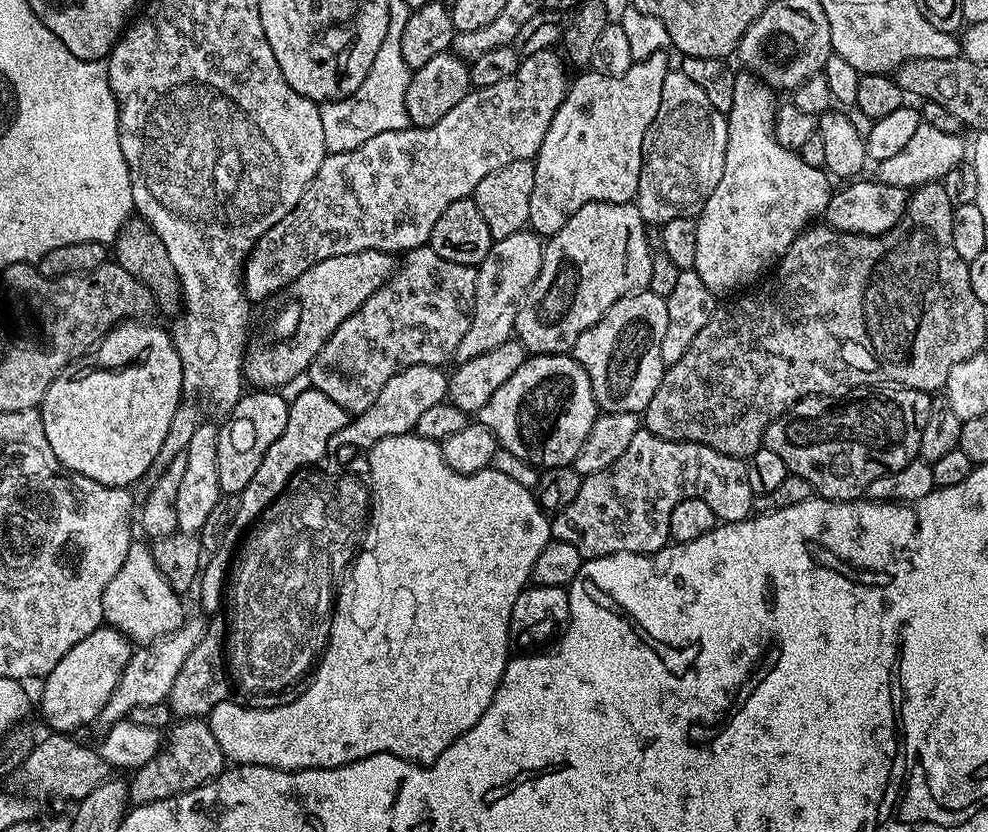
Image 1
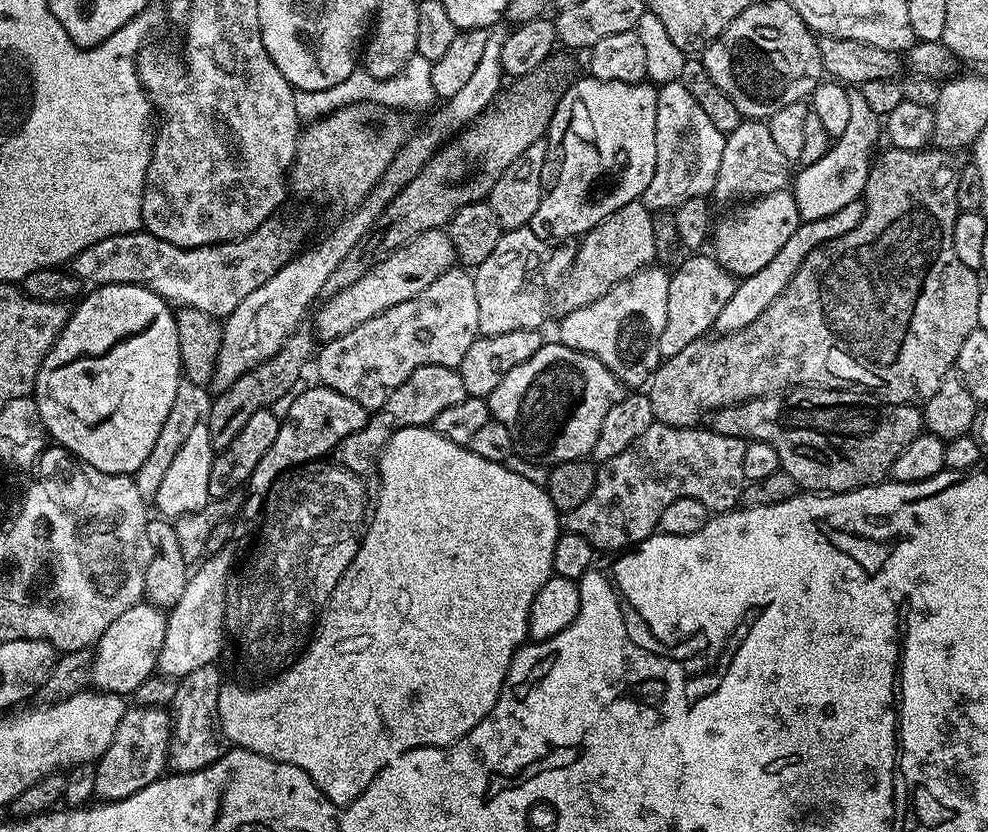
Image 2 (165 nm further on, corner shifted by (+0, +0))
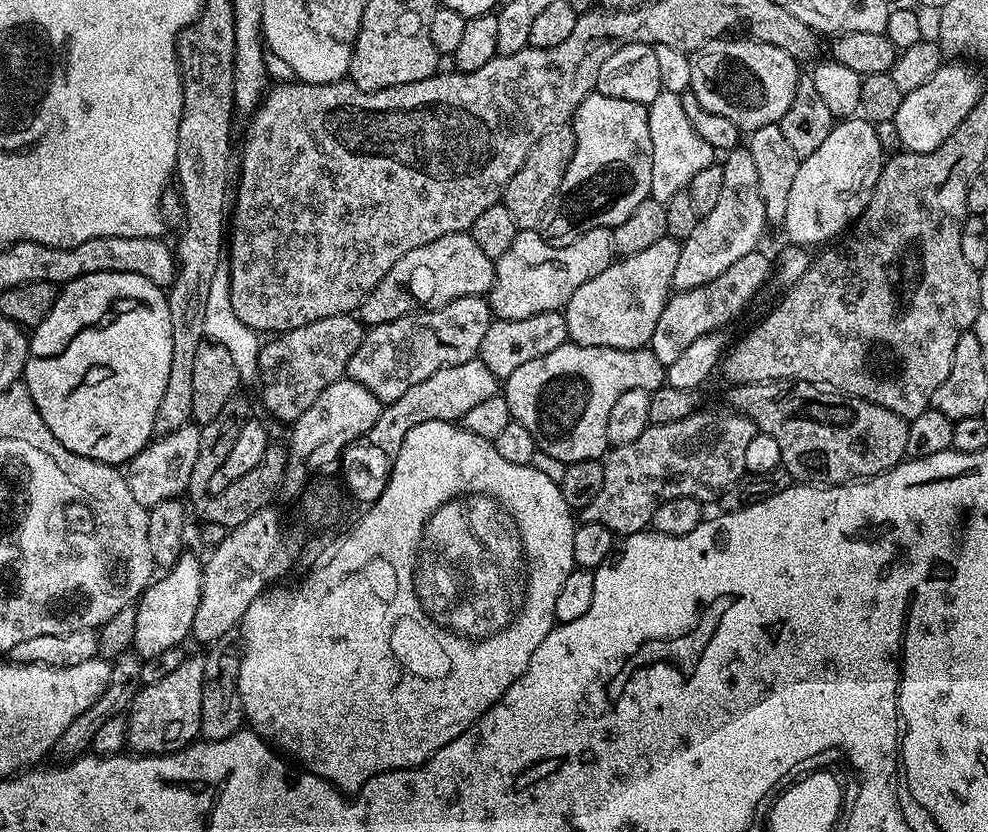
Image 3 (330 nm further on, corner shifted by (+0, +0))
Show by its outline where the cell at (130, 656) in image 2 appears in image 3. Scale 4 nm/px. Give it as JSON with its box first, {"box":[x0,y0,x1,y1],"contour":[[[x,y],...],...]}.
{"box":[132,554,204,656],"contour":[[[189,554],[181,555],[180,561],[167,569],[161,578],[153,579],[135,605],[134,642],[132,648],[137,656],[157,656],[171,648],[181,647],[189,639],[194,626],[194,614],[198,614],[198,602],[202,594],[204,570],[201,561]]]}

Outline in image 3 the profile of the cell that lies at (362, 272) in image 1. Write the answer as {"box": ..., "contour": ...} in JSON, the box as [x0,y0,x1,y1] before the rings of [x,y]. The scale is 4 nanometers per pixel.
{"box":[358,232,496,325],"contour":[[[468,232],[446,234],[426,246],[410,250],[380,279],[378,286],[364,300],[358,309],[358,316],[365,325],[385,324],[403,316],[411,316],[421,306],[429,309],[441,308],[451,300],[463,296],[484,296],[492,288],[496,266],[486,258],[478,242]]]}

